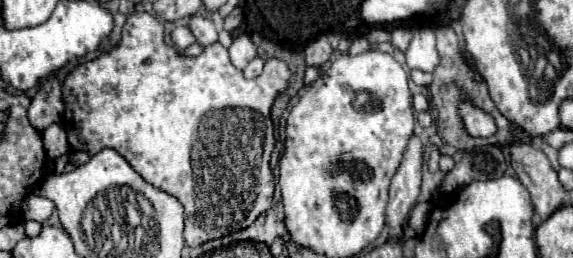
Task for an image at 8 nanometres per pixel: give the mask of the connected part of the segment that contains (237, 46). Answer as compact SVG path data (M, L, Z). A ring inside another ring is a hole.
M238 35L230 45L232 65L236 65L238 69L244 69L248 65L248 61L252 61L254 57L256 57L256 47L250 41L250 37L248 35Z

